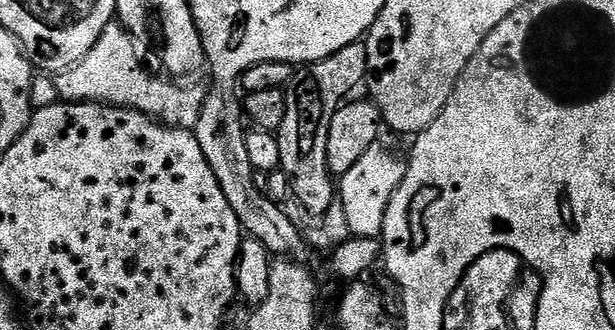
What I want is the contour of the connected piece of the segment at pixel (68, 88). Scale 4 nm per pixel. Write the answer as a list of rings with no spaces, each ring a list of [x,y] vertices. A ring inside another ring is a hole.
[[[119,24],[107,26],[98,36],[98,44],[75,62],[55,75],[56,87],[66,102],[103,102],[113,106],[127,106],[140,110],[158,122],[173,128],[192,128],[200,119],[205,87],[196,80],[173,80],[171,77],[155,78],[144,71],[136,42],[131,33]]]

